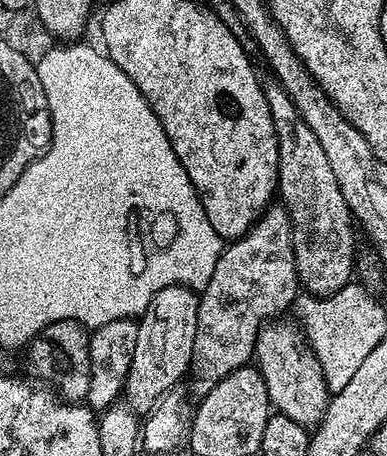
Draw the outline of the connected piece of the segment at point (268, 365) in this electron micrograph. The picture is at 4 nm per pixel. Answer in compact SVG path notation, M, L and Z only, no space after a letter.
M279 321L264 324L258 333L255 365L265 381L272 408L305 428L314 428L322 422L330 403L331 392L325 381L323 366L298 326L275 322Z

